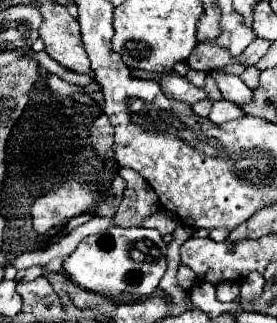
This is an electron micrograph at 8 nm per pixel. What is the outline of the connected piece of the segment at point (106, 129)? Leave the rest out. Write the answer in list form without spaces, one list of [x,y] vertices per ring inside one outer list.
[[[101,113],[93,121],[93,125],[89,129],[89,135],[91,135],[91,143],[93,143],[97,153],[107,153],[109,157],[113,157],[113,149],[111,149],[111,145],[113,145],[113,127],[111,127],[105,113]]]

